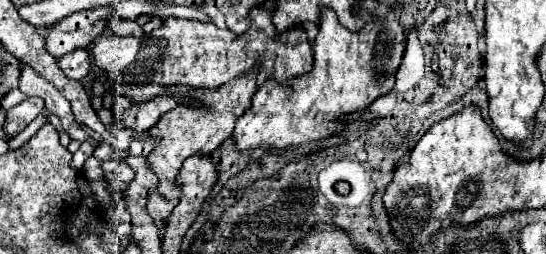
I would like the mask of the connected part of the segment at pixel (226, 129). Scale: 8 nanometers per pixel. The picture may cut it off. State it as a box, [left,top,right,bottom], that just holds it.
[137,71,257,227]

